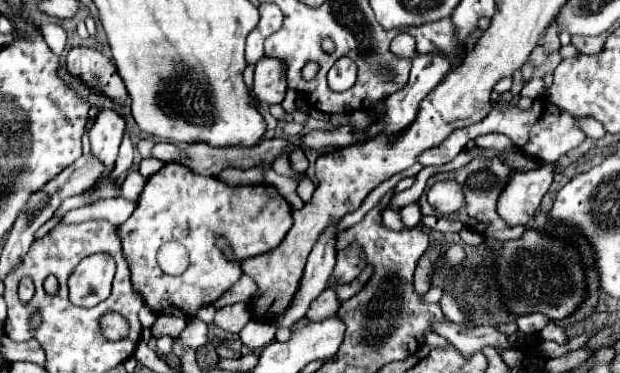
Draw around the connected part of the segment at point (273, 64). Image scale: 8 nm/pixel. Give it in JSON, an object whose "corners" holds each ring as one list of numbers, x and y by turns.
{"corners":[[262,58,256,64,252,92,262,104,282,104,286,96,286,66,278,58]]}

